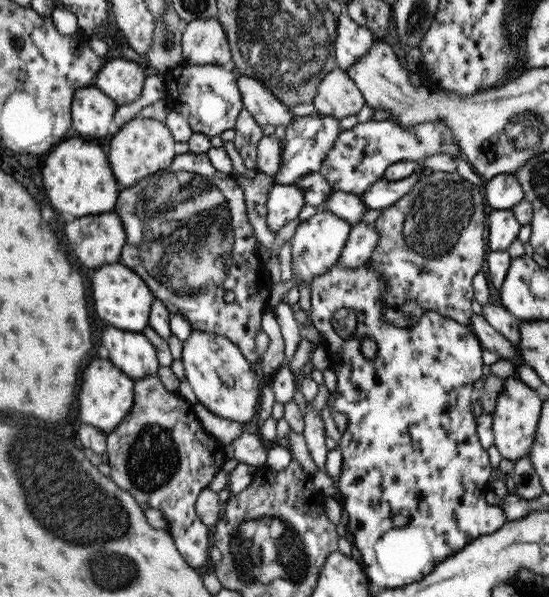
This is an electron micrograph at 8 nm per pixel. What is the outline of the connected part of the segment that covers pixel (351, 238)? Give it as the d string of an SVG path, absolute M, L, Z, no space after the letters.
M372 224L351 225L336 264L343 268L355 268L363 265L376 245L377 237L377 231Z

